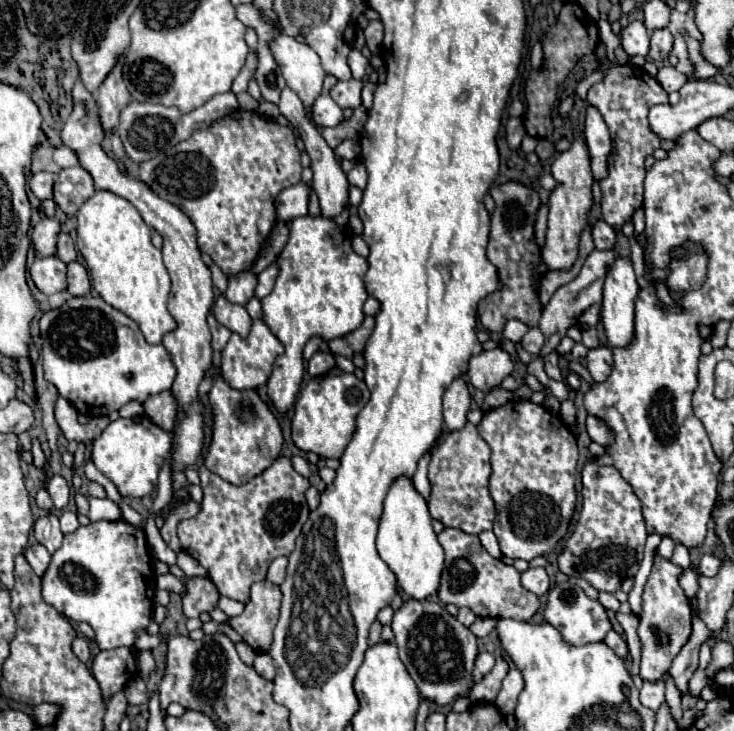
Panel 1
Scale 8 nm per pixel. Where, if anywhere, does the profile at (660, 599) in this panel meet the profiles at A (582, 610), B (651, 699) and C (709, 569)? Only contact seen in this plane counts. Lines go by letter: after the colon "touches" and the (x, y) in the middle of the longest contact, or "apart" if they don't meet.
A: apart
B: touches (653, 680)
C: apart

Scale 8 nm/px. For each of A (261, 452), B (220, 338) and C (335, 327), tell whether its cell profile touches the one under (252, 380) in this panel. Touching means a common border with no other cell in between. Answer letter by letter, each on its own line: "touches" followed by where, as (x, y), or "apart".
A: touches (236, 387)
B: touches (226, 343)
C: touches (279, 341)

